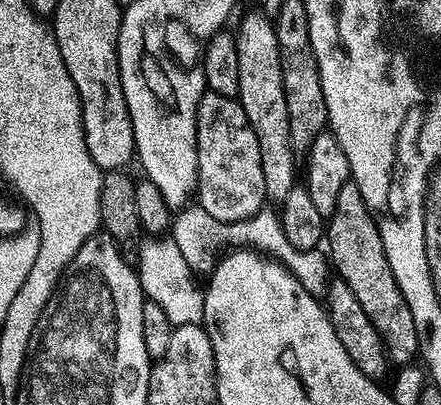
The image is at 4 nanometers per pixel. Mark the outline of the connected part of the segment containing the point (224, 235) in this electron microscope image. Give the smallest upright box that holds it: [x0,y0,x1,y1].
[171,205,329,297]

